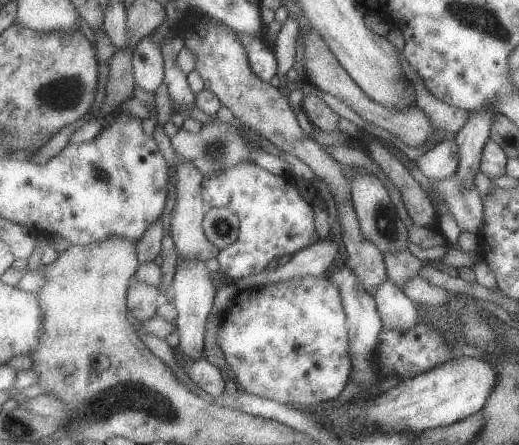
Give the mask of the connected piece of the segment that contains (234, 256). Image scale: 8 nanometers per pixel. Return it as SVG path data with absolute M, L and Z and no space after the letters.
M252 161L234 165L217 177L207 176L204 191L204 198L207 202L211 205L233 208L241 216L241 239L236 244L221 251L218 258L222 270L226 271L232 280L260 274L270 266L270 262L275 258L281 258L285 261L292 255L321 240L317 227L317 210L314 210L315 204L310 205L304 200L304 196L298 190L299 186L296 183L297 178L292 175L278 176L272 174L270 170Z

